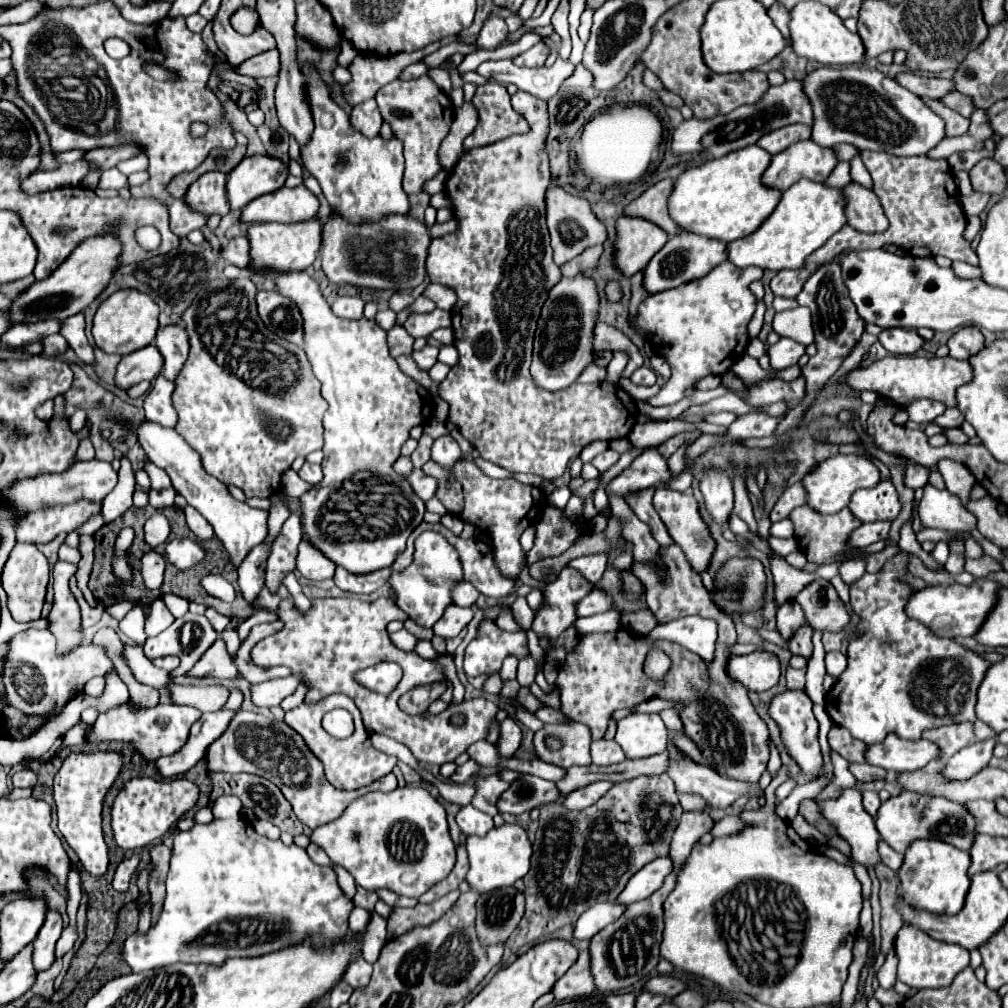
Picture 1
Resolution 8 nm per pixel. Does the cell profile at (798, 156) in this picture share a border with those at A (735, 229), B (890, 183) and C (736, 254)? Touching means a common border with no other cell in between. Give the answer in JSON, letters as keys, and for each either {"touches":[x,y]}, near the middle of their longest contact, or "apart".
{"A":{"touches":[761,176]},"B":"apart","C":{"touches":[799,180]}}

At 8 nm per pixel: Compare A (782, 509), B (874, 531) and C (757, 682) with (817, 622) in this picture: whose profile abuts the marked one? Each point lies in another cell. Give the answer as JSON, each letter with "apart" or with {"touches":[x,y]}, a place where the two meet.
{"A":"apart","B":"apart","C":"apart"}

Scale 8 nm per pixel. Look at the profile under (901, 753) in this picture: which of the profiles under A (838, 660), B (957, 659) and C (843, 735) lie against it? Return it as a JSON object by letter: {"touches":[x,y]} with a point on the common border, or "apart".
{"A":"apart","B":{"touches":[896,736]},"C":{"touches":[864,754]}}

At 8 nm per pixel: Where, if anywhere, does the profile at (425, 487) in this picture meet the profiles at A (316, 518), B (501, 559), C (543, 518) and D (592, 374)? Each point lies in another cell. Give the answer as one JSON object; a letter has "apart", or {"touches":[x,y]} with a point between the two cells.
{"A":{"touches":[414,491]},"B":{"touches":[431,477]},"C":"apart","D":"apart"}

